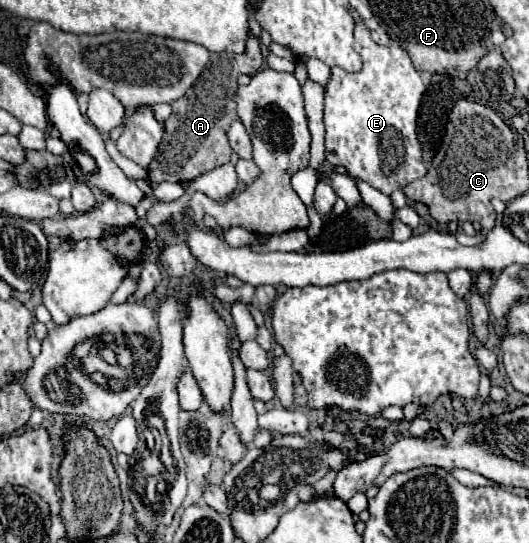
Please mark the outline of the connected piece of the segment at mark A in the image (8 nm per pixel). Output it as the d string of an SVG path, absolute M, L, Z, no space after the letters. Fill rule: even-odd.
M248 34L244 54L220 52L220 54L212 54L210 60L212 62L208 62L204 72L200 74L206 78L198 78L180 100L172 102L172 114L164 122L166 124L164 140L160 144L158 156L148 166L148 178L150 178L152 188L156 188L164 180L168 180L168 182L194 180L196 176L230 162L232 148L228 144L226 132L228 132L230 124L234 120L238 120L236 78L238 78L238 74L252 76L262 66L260 40L254 34Z

